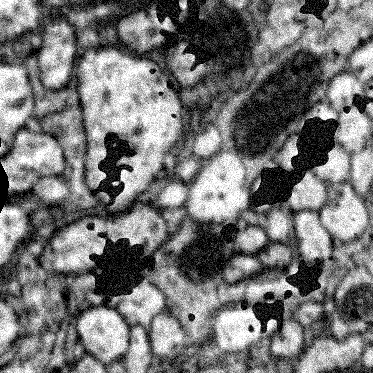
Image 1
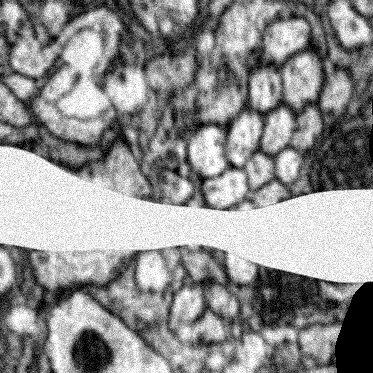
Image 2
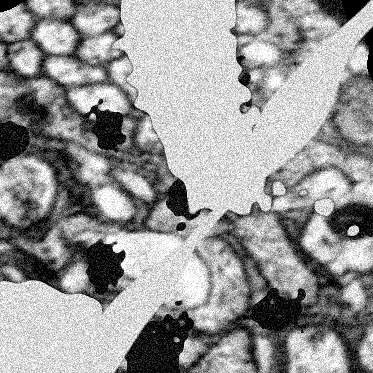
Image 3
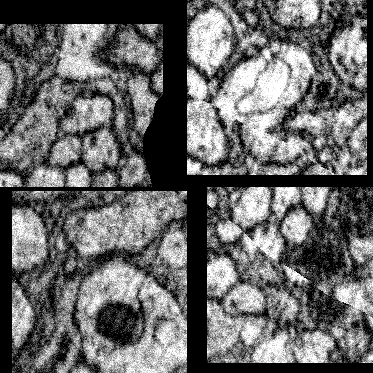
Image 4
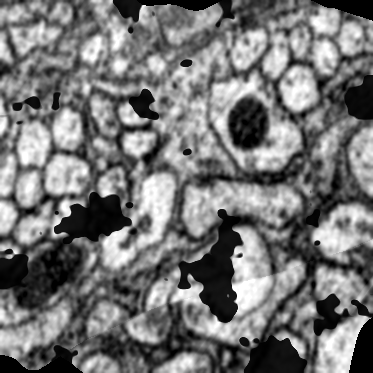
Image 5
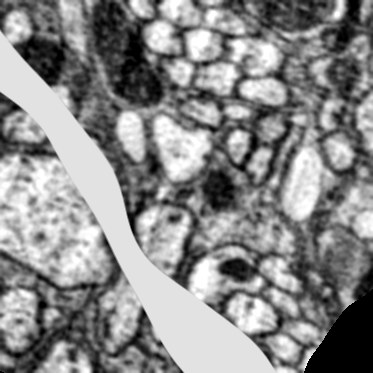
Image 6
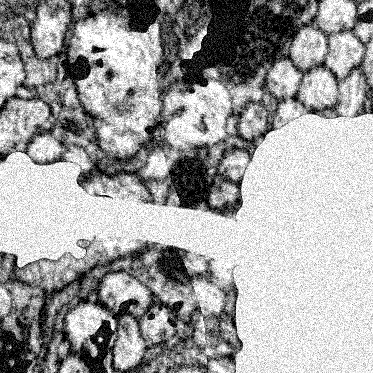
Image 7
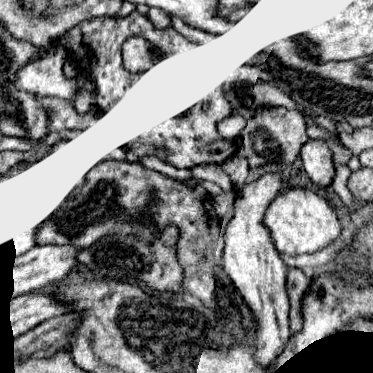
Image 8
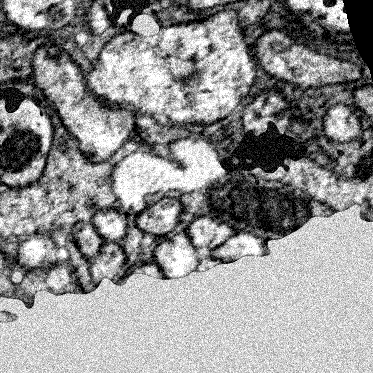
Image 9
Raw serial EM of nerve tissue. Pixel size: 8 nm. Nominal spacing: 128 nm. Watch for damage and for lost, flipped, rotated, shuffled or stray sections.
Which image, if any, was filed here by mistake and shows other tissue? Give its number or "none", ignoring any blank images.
8

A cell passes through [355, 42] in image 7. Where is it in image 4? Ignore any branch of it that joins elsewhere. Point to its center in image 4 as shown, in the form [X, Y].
[78, 178]

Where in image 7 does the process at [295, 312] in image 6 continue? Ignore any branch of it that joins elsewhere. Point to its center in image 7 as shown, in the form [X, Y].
[128, 349]

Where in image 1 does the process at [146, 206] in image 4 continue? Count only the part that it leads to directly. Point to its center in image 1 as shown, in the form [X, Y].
[91, 242]

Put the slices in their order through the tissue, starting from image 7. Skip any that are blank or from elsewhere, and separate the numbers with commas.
7, 1, 6, 9, 5, 3, 2, 4

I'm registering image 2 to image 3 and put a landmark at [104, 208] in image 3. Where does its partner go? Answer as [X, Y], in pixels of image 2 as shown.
[118, 76]

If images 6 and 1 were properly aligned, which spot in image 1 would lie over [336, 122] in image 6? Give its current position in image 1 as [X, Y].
[318, 320]

